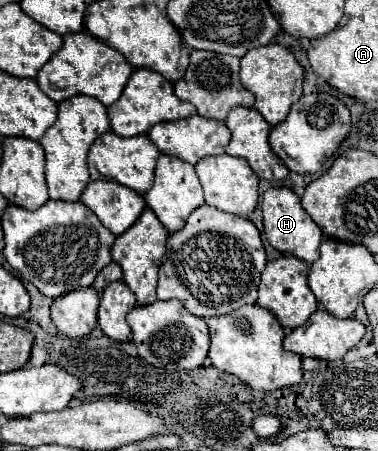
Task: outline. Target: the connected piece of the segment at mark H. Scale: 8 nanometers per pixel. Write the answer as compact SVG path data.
M282 186L266 190L262 196L262 210L264 210L264 232L272 248L284 254L292 254L308 264L316 262L316 258L320 256L318 246L322 242L322 232L314 224L314 220L306 214L306 210L300 204L300 198L290 188Z

